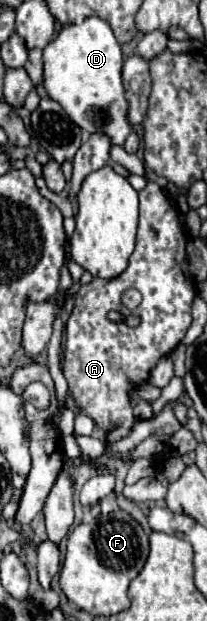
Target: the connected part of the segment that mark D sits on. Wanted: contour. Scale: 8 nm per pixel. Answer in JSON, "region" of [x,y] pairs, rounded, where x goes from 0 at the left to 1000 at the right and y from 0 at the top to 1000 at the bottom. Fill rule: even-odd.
{"region":[[[425,27],[386,40],[319,40],[213,76],[213,143],[280,163],[338,192],[425,214],[512,214],[551,233],[599,233],[638,205],[609,192],[618,166],[589,140],[589,79],[531,40],[483,27]]]}

